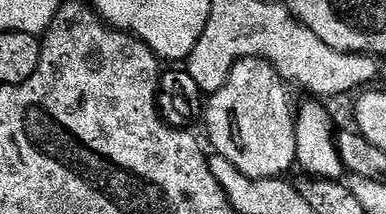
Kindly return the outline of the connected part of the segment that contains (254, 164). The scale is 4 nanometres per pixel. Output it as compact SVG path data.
M245 58L229 70L225 86L210 93L205 104L205 125L214 155L225 158L254 180L278 180L296 167L297 134L293 104L287 101L288 85L267 60Z

